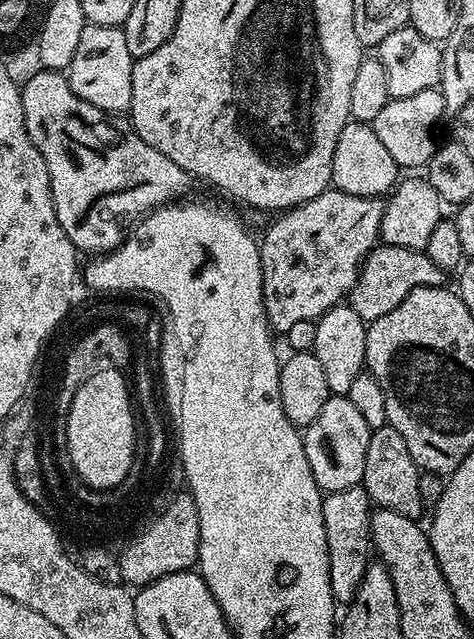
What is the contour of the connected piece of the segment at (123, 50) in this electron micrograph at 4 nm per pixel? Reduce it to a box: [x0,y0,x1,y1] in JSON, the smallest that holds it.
[65,25,133,116]

